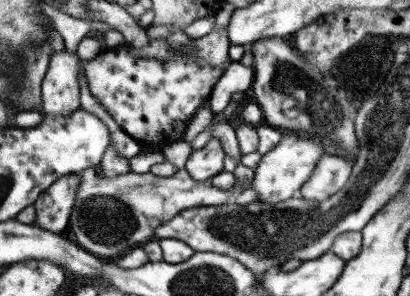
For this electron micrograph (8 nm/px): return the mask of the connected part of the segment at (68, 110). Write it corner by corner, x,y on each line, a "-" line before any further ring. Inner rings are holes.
62,49
51,52
47,71
40,83
41,106
40,112
47,115
71,115
80,109
79,88
77,85
77,56
72,56

